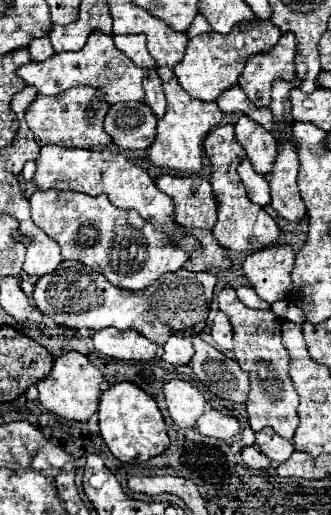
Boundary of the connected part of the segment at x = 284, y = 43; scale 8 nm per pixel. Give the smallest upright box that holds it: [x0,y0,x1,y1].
[239,33,297,107]

